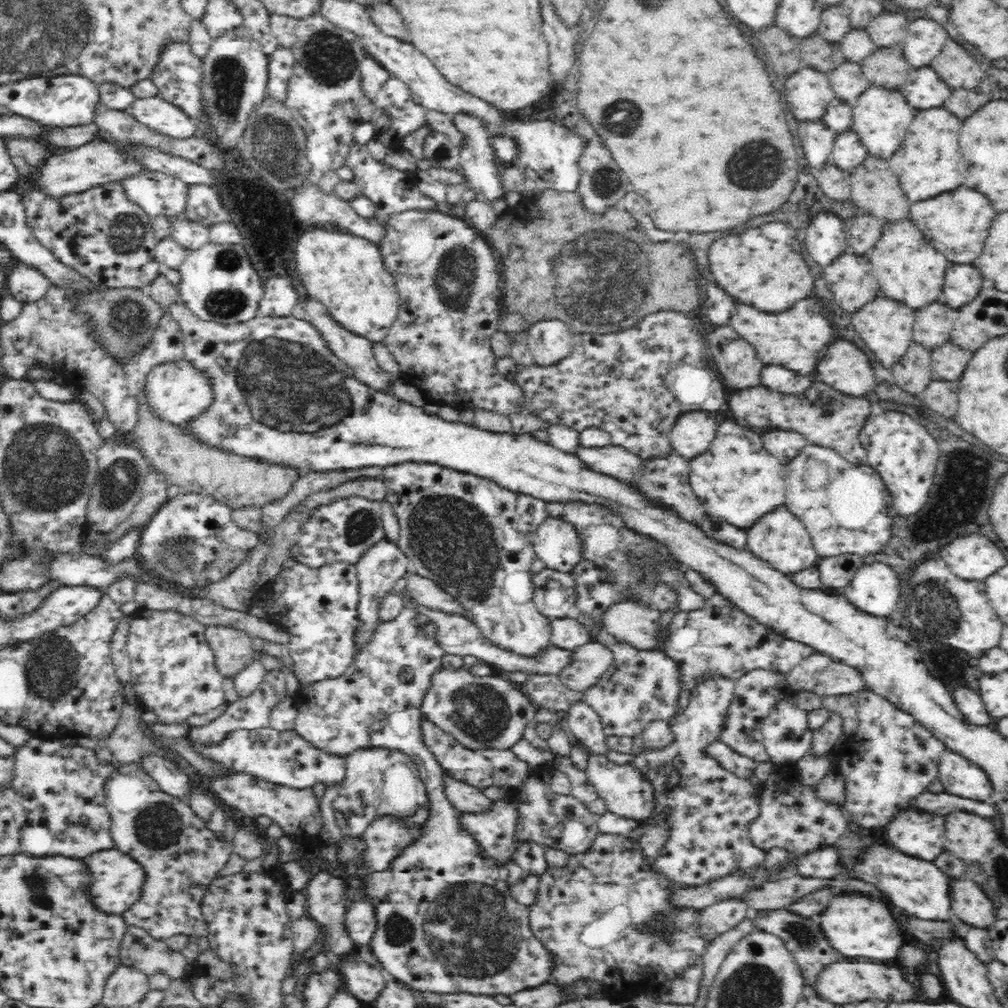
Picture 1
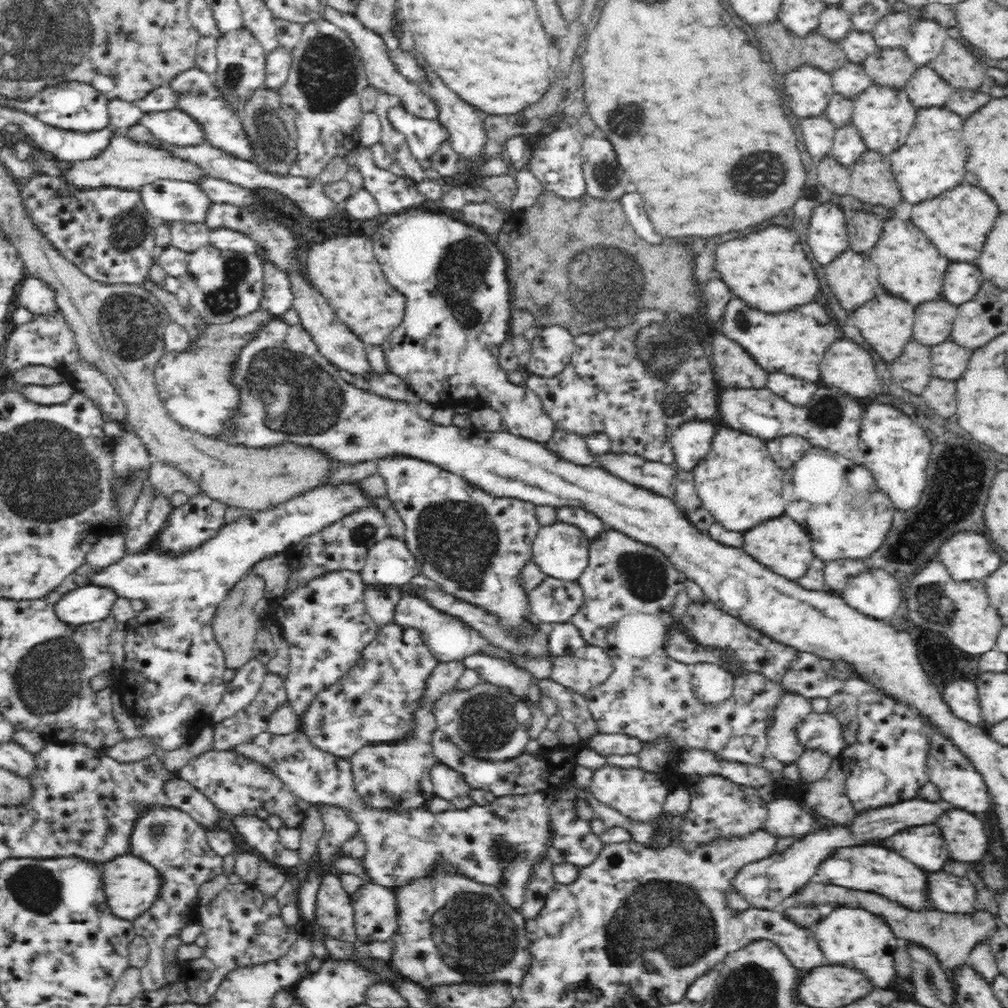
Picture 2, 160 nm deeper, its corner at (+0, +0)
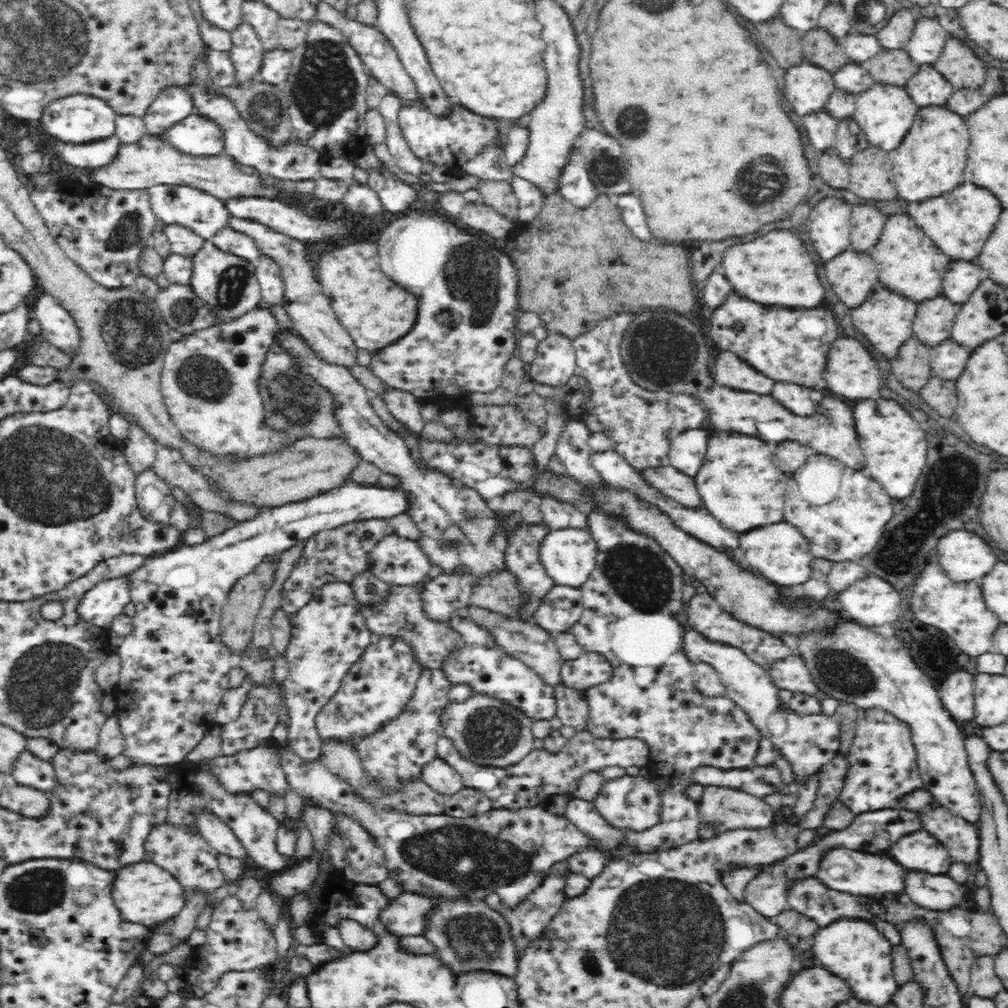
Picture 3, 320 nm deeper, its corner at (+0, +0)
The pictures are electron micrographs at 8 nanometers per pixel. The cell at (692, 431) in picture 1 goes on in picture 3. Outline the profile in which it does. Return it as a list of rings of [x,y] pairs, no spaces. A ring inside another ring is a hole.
[[[700,428],[689,429],[676,436],[671,442],[669,465],[693,478],[704,464],[708,438],[708,432]]]

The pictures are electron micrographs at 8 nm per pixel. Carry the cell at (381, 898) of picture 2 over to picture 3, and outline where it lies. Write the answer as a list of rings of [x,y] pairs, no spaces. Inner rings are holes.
[[[402,893],[388,901],[377,920],[384,931],[398,938],[422,936],[424,915],[432,908],[431,898],[417,893]]]

